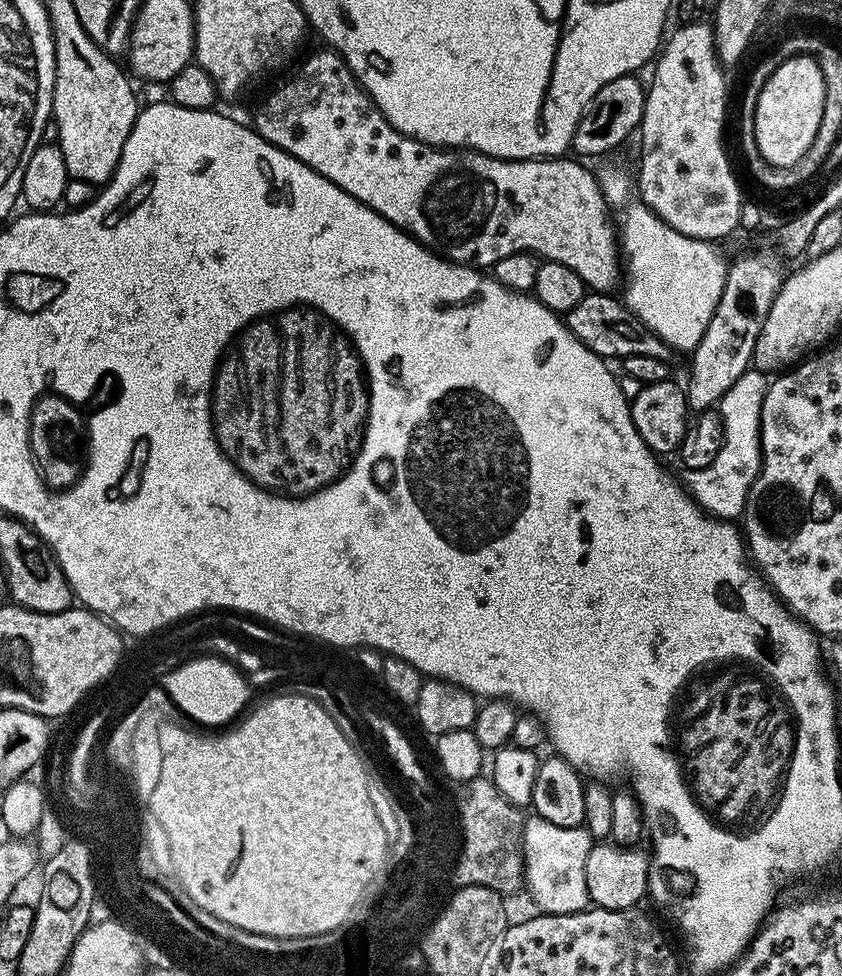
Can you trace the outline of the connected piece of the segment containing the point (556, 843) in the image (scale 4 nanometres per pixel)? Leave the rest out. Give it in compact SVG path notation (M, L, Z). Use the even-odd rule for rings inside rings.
M535 814L525 819L522 835L524 855L524 879L526 888L532 891L532 900L537 909L551 914L583 912L589 907L586 890L586 858L593 846L593 839L586 827L563 828L546 822Z

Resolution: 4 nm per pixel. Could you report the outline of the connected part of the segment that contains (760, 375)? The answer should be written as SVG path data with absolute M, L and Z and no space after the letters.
M749 368L730 386L718 403L723 424L723 446L710 466L691 470L685 475L684 484L689 495L704 511L717 519L732 522L743 515L749 488L763 467L761 410L768 385L765 373Z

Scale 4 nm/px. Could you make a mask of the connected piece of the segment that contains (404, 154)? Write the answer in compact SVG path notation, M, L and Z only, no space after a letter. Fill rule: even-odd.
M323 50L316 52L285 84L280 84L264 100L264 105L256 112L254 127L262 138L276 144L282 150L286 150L294 158L308 164L320 176L325 176L330 182L334 182L346 194L350 194L358 202L370 206L379 216L386 218L396 228L407 229L421 244L436 250L439 249L447 259L469 266L491 266L502 262L510 254L530 252L537 257L562 262L562 266L570 266L574 274L583 278L589 289L597 292L608 292L612 287L617 287L622 276L622 249L618 243L618 228L614 223L613 213L610 211L608 199L603 190L595 171L583 168L581 161L576 158L537 158L535 160L499 160L493 156L487 156L481 152L473 152L470 148L441 148L435 144L424 144L421 140L415 140L413 136L407 136L397 130L380 113L380 107L374 103L372 97L360 87L360 81L356 75L348 69L343 56L335 50Z

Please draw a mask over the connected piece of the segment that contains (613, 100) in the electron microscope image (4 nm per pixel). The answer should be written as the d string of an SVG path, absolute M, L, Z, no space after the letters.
M632 74L614 78L614 82L606 82L606 86L594 94L574 130L571 151L577 157L604 156L607 152L614 151L619 144L626 143L631 138L632 131L635 133L641 127L646 88L636 79Z

